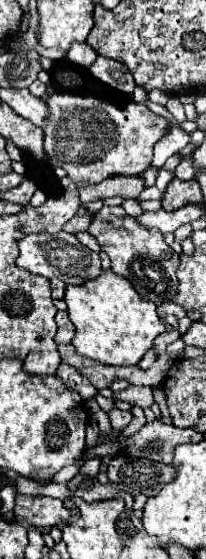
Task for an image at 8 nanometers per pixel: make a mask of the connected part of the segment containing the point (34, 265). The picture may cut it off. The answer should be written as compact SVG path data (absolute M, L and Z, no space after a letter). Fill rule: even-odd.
M60 231L56 235L50 235L50 233L26 235L18 241L18 249L20 249L20 255L16 259L18 267L30 271L32 275L42 275L46 279L58 277L66 285L80 285L80 283L84 283L88 279L94 279L96 275L102 273L98 253L90 251L74 235L64 233L64 231Z

